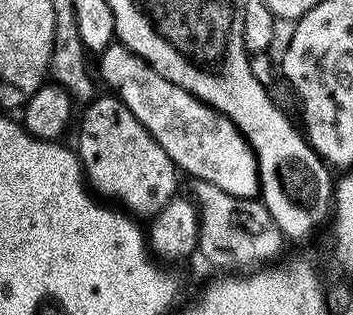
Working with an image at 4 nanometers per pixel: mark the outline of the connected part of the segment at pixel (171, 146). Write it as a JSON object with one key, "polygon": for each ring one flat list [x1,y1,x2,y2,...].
{"polygon":[[122,44,108,46,99,55,98,70,113,86,111,89,123,100,126,108,138,116,150,136,166,148,166,156,170,156,173,164,183,173,185,170,192,174,193,179,209,181,230,196,255,199,259,195,260,168,256,163,256,153,240,129,225,114,207,106,178,84,166,80]]}

